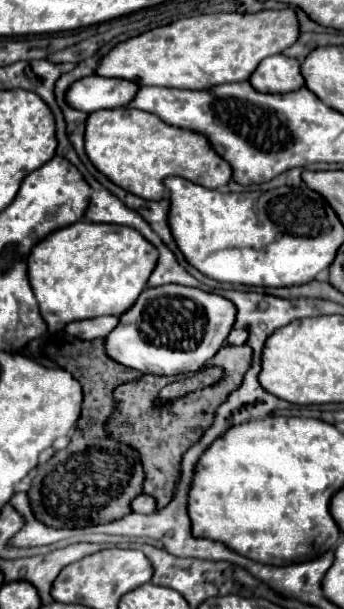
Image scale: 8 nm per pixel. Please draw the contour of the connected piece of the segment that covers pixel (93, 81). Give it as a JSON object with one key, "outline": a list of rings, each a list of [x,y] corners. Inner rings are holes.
{"outline":[[[87,76],[83,80],[77,80],[65,92],[65,102],[75,110],[91,114],[95,110],[119,108],[129,104],[129,100],[135,96],[137,90],[139,86],[129,80]]]}

